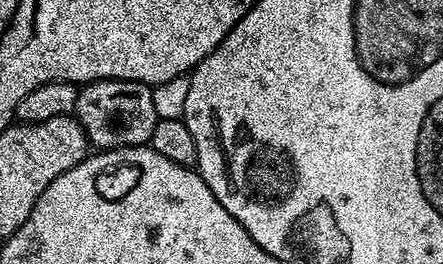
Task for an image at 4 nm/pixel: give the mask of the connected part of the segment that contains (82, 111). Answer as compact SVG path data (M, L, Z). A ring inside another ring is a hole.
M98 80L79 87L74 116L97 151L149 145L154 136L156 113L152 87L134 80Z

